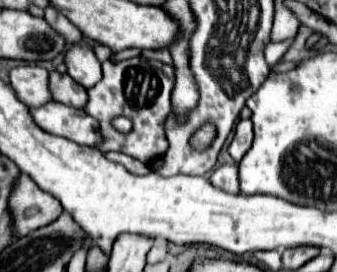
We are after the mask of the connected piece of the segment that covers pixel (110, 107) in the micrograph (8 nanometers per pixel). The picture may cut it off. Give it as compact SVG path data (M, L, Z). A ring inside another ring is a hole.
M134 57L126 61L104 61L102 63L104 77L92 89L88 89L90 101L86 105L86 113L100 121L104 143L98 147L100 151L124 151L130 157L140 159L142 163L150 163L154 157L168 149L164 123L170 113L170 93L174 87L174 67L164 65L160 61L150 61L146 57ZM114 117L128 117L132 121L130 133L120 133L114 129Z

